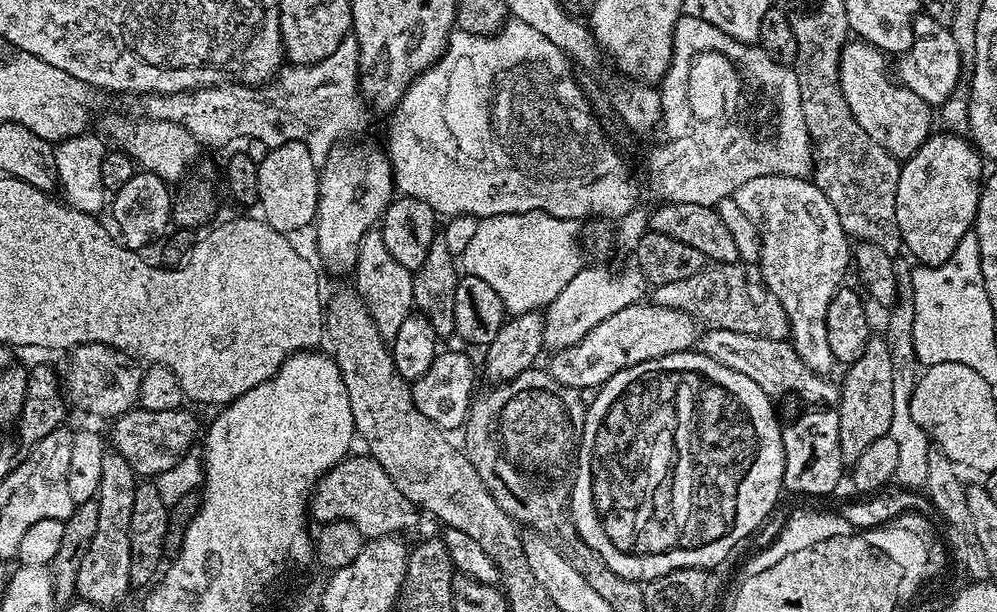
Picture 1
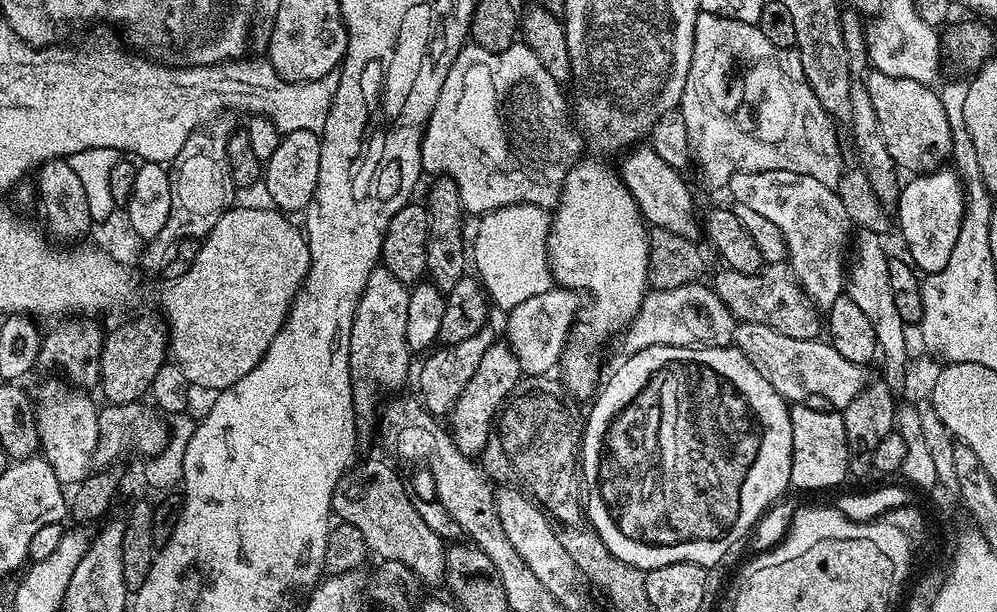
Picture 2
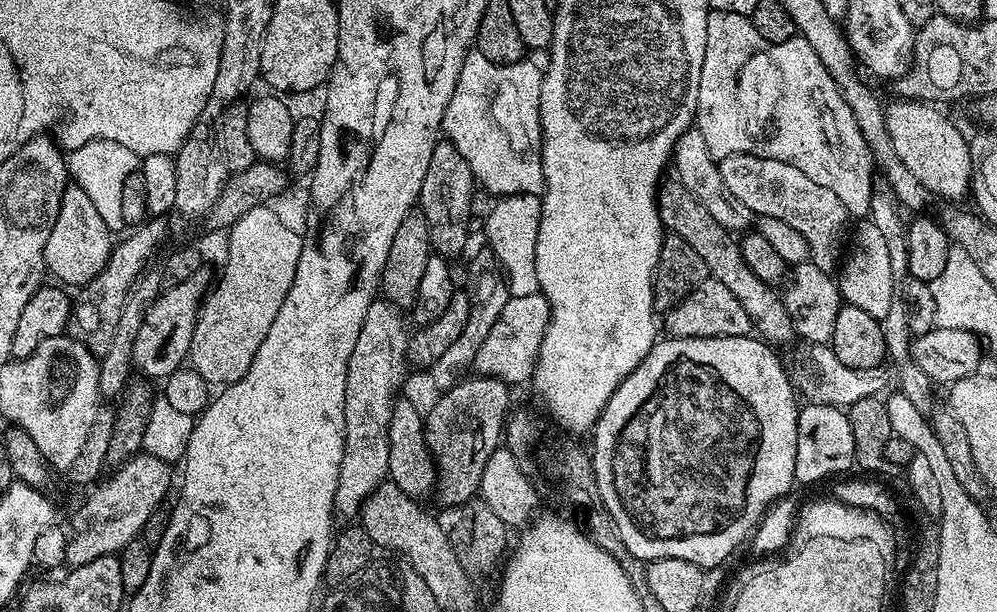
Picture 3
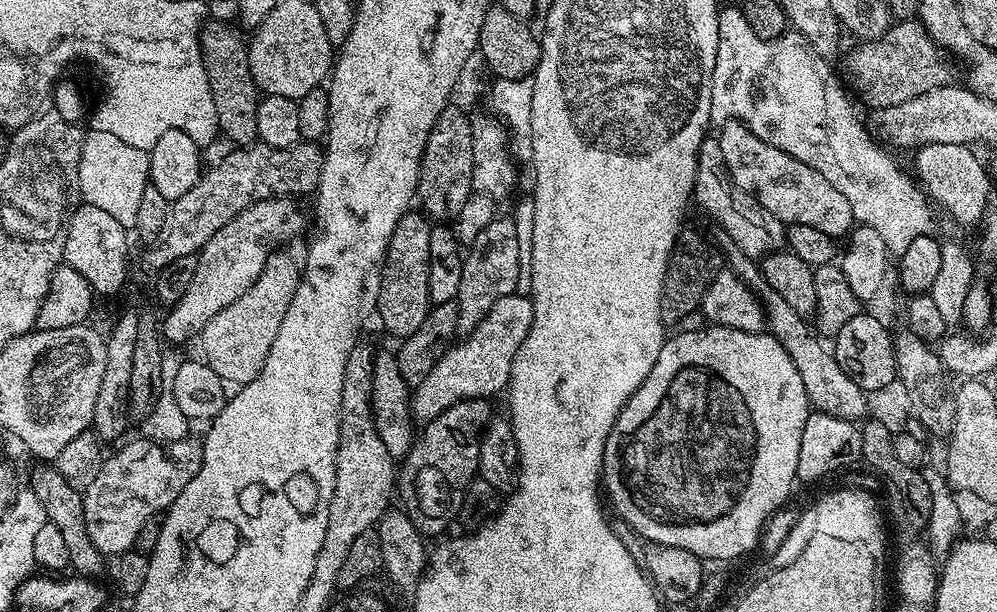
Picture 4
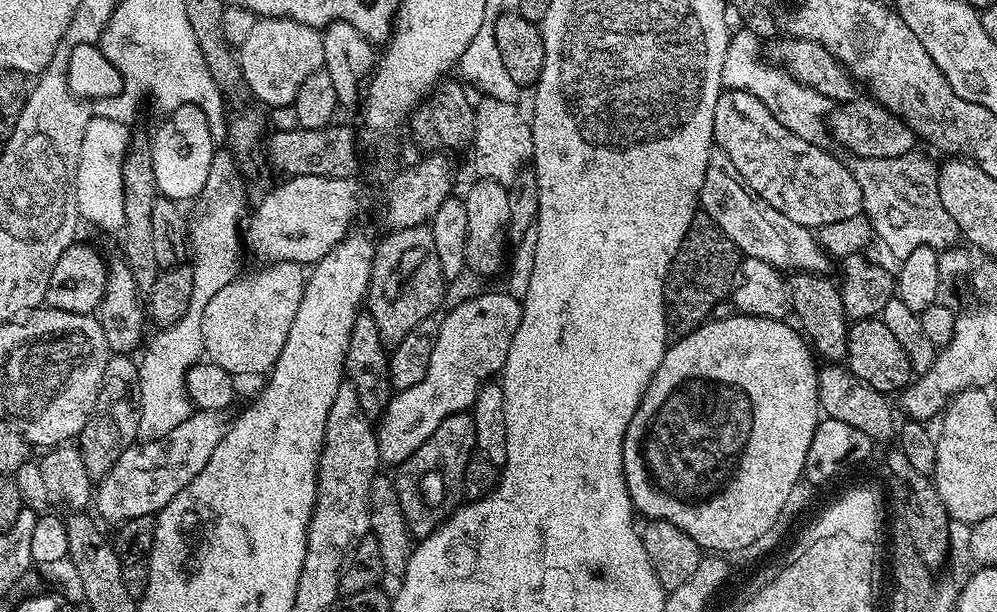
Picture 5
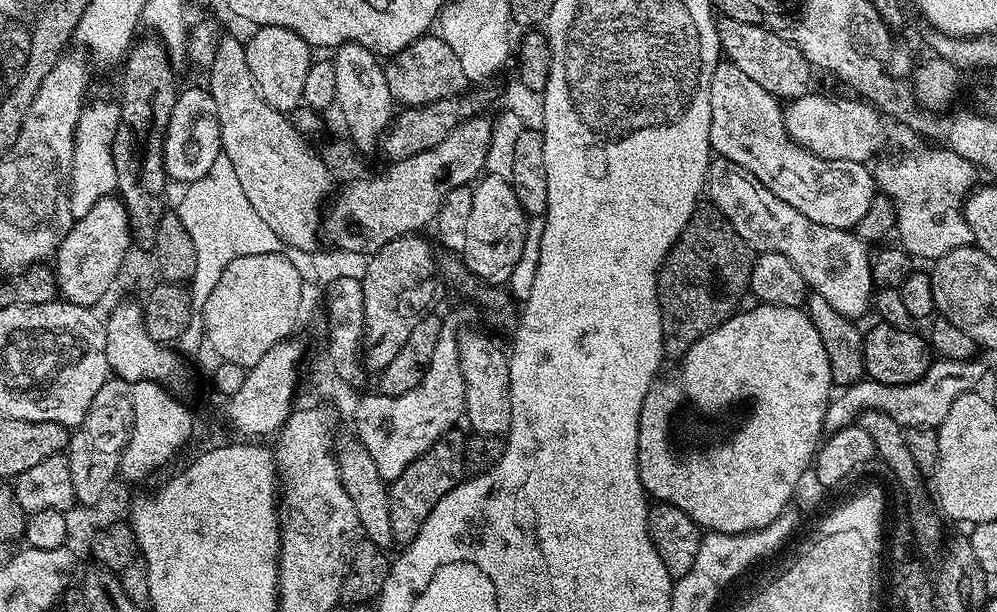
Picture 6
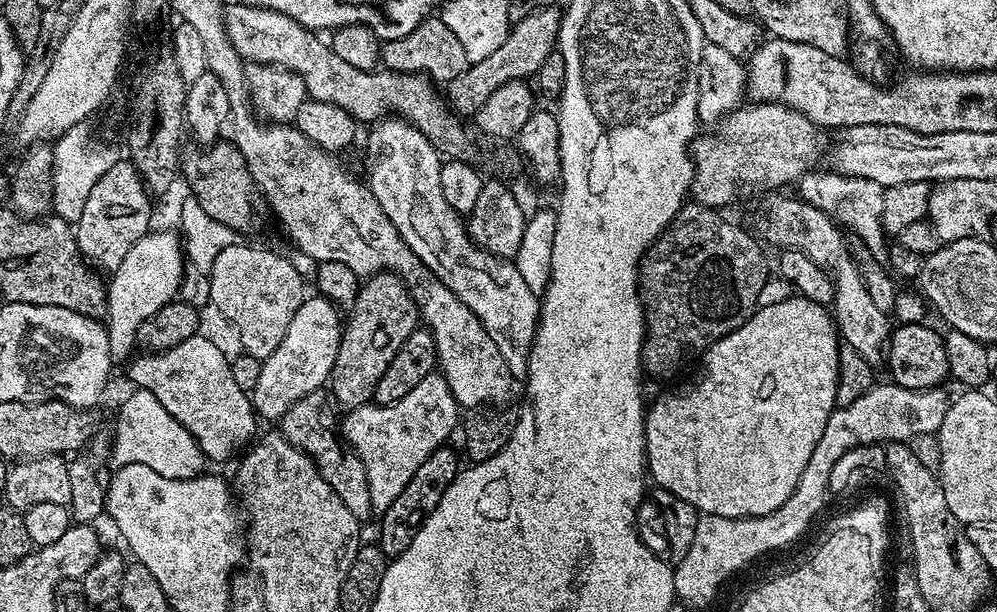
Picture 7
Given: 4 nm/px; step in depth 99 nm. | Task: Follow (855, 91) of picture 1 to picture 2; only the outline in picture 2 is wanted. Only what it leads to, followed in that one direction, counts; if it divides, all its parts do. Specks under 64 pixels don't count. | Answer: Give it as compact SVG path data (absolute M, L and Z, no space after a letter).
M875 70L869 71L866 79L880 133L893 162L901 169L909 168L912 174L941 167L952 155L952 131L950 122L946 122L946 110L942 110L939 91L910 78L890 78Z

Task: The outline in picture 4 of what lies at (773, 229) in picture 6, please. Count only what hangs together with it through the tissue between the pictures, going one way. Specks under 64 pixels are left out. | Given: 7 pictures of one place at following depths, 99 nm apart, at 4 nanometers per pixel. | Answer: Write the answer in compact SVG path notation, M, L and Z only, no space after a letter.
M715 135L705 136L700 144L698 170L692 191L695 203L700 203L701 210L716 219L717 226L732 239L731 243L739 248L745 256L763 258L769 252L777 251L785 243L786 228L781 220L767 212L747 192L740 191L729 179L728 167L722 158L722 146Z

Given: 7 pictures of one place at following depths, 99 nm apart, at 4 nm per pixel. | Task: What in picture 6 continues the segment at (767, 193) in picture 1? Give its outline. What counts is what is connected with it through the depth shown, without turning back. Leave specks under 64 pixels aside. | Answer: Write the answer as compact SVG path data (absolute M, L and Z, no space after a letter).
M721 62L710 82L710 138L716 156L724 156L774 194L806 214L810 222L831 228L855 229L878 195L873 169L867 163L823 160L807 152L788 137L784 108L758 82L753 82L738 66Z

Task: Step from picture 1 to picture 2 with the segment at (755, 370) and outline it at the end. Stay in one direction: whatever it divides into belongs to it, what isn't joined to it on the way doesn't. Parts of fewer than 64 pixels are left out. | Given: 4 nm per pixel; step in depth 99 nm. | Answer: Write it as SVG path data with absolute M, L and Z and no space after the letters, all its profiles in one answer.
M755 320L741 321L737 325L733 343L740 352L746 354L747 360L754 368L774 386L774 390L792 404L803 403L806 399L820 398L828 402L829 407L843 410L868 384L867 369L863 365L847 361L842 354L834 350L830 342L818 338L815 340L789 338L780 331L774 331L770 326Z

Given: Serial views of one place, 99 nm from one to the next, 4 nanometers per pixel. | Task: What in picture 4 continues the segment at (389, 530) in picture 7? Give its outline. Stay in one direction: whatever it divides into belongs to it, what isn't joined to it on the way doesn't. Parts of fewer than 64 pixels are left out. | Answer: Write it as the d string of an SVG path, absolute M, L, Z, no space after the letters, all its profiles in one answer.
M487 399L463 400L438 414L419 429L418 435L412 441L412 449L403 458L398 468L398 500L402 503L403 511L414 522L421 536L431 538L439 532L444 532L460 515L463 505L464 492L467 486L480 470L480 438L484 427L493 419L494 412Z

